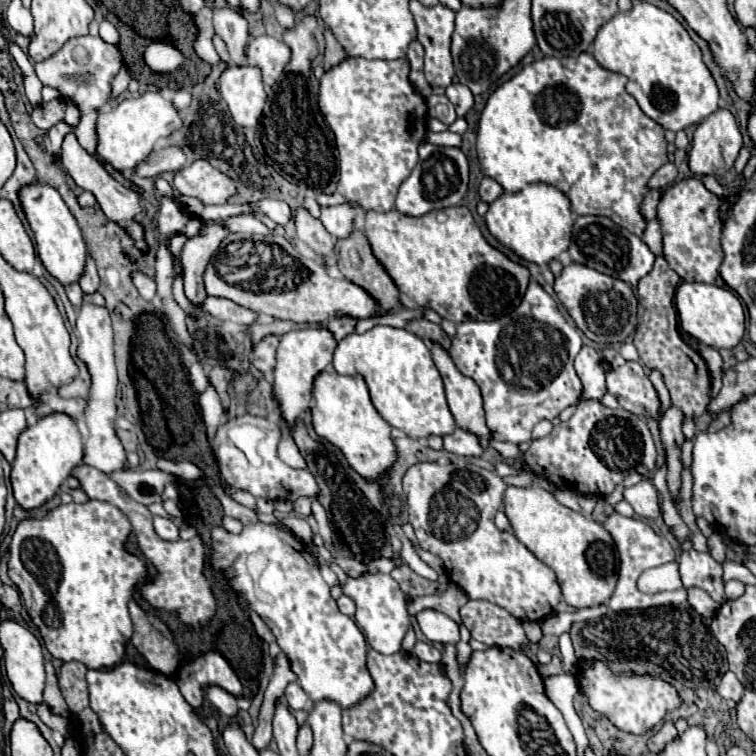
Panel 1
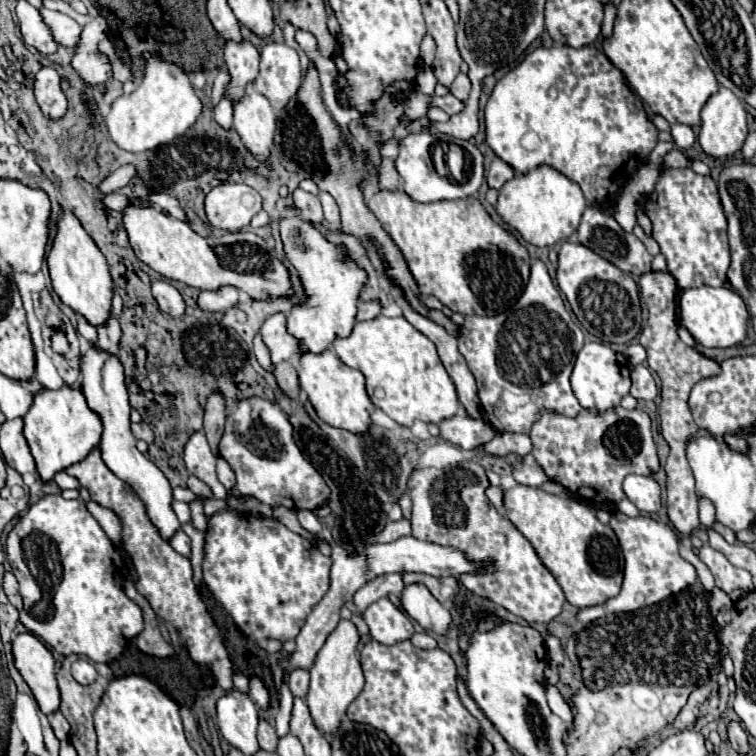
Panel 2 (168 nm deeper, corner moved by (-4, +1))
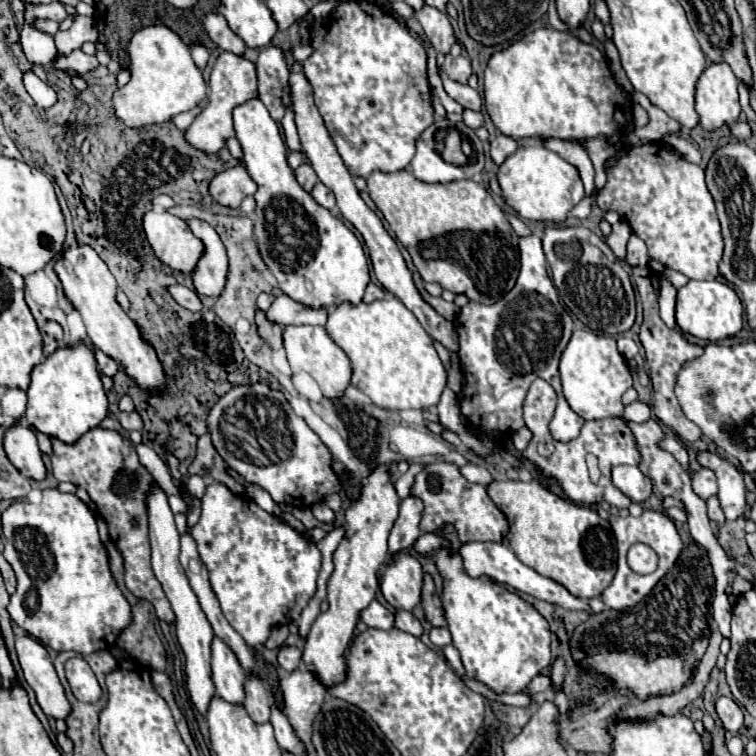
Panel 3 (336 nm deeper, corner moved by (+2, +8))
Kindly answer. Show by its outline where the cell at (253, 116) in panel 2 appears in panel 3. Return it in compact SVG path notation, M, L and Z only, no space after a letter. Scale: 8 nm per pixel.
M251 99L233 111L235 121L235 133L245 153L245 165L251 175L251 179L257 183L255 193L255 241L261 253L261 259L271 269L271 273L277 277L279 289L289 295L291 299L307 305L307 307L331 307L339 305L343 301L361 303L363 291L369 283L369 265L367 257L363 253L361 241L355 237L355 233L335 215L331 215L329 209L321 207L311 193L307 193L295 179L293 169L287 163L287 147L281 139L277 123L271 119L267 107L259 99Z

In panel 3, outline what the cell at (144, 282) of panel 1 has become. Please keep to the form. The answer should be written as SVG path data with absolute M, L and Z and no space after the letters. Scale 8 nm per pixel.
M171 285L171 287L169 287L169 293L173 295L173 299L175 299L181 307L185 307L185 309L189 309L189 311L201 311L201 309L203 309L199 295L197 295L195 291L183 287L183 285Z

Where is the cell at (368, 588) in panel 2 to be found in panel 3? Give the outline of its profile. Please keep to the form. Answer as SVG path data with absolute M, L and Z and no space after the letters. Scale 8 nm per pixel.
M409 495L407 499L401 501L399 517L389 535L389 553L405 551L415 543L415 539L421 535L419 529L421 511L423 511L423 503L415 495Z

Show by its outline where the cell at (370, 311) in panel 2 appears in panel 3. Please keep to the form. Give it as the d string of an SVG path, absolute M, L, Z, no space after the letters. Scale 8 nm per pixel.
M369 283L367 289L365 289L365 295L363 295L363 301L371 303L371 301L377 301L377 299L383 299L383 297L385 297L385 289L375 285L375 283Z

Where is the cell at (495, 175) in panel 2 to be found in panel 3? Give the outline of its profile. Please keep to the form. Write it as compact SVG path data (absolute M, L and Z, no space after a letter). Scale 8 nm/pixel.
M497 135L493 141L491 141L491 159L501 165L515 149L519 147L519 143L515 139L509 139L507 135Z

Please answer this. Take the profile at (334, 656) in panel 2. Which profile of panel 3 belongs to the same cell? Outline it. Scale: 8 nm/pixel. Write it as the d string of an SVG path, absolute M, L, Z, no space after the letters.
M381 465L369 473L359 499L351 503L351 507L345 509L347 531L345 531L343 541L333 553L335 569L331 577L327 579L329 609L321 613L311 625L311 631L307 635L307 643L303 649L305 667L311 669L325 687L331 687L345 679L343 651L353 639L353 631L359 621L359 613L375 599L375 589L379 585L377 569L381 569L381 565L387 561L387 539L399 515L399 501L401 499L391 481L389 467Z

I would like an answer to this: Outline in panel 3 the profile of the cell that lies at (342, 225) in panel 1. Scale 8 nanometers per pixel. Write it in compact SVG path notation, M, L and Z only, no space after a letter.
M317 183L317 185L313 187L311 195L317 199L319 205L323 205L323 207L327 207L327 209L331 209L331 211L335 209L335 195L333 195L333 191L331 191L329 187L325 187L323 183Z

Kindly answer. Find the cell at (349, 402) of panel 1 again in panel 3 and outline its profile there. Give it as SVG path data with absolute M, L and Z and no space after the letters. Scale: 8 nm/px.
M305 325L305 327L285 327L283 329L283 345L287 351L287 359L293 373L305 371L309 373L321 387L323 395L333 399L341 397L351 383L351 363L345 351L327 335L325 327Z

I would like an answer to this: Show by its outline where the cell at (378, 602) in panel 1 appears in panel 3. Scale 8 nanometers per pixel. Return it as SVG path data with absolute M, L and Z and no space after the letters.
M377 599L369 603L369 607L365 607L359 615L359 619L367 625L367 627L375 627L375 629L391 629L393 627L393 613L389 609L385 609Z

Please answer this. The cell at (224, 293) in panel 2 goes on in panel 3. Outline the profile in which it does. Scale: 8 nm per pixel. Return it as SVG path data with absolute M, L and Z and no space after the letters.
M191 219L189 227L195 233L195 237L199 237L205 245L203 255L197 261L197 267L191 273L195 291L199 295L219 297L223 287L225 287L225 279L227 279L225 247L223 247L219 235L215 233L215 229L209 223L205 223L201 219Z

